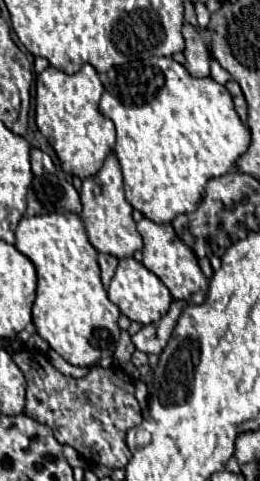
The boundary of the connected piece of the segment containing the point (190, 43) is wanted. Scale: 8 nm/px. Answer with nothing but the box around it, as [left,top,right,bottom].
[182,23,210,77]

